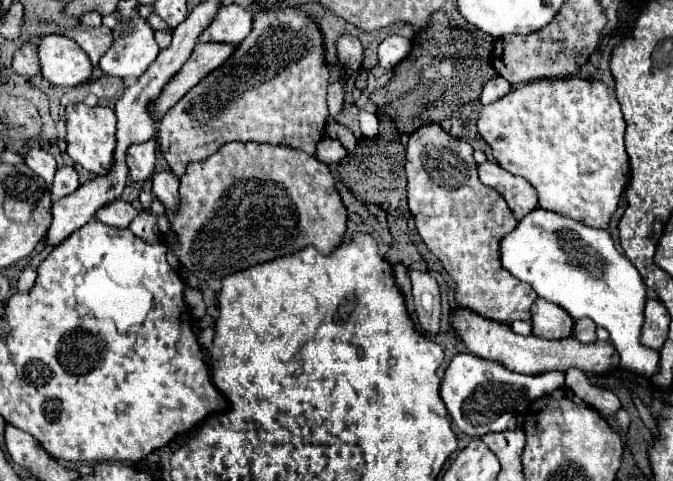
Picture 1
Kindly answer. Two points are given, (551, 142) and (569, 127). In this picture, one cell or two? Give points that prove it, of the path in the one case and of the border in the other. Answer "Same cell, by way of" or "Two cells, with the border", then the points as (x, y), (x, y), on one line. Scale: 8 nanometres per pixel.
Same cell, by way of (558, 133)

